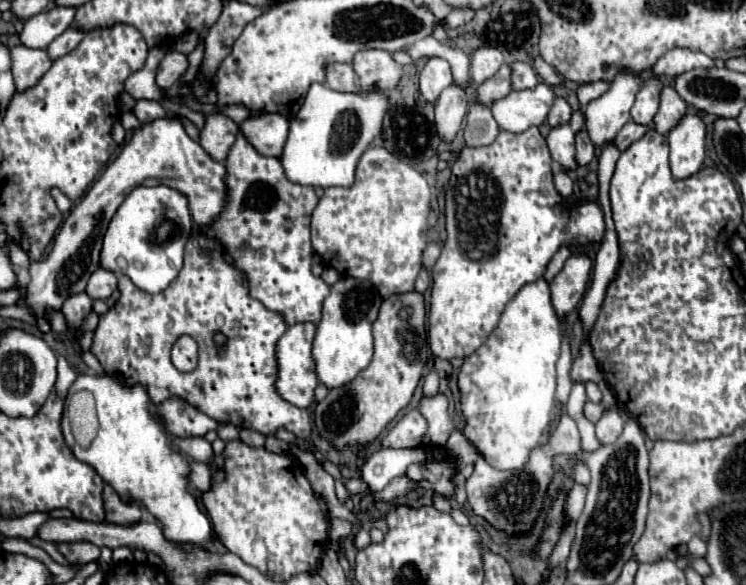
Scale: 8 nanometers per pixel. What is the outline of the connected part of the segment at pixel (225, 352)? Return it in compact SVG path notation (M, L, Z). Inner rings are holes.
M197 233L187 241L185 247L185 265L179 271L177 279L161 293L151 295L137 289L127 275L119 277L119 301L99 317L99 325L93 335L91 353L101 361L107 373L121 371L129 385L141 383L147 387L149 397L155 405L163 403L167 397L177 395L195 405L199 411L207 413L217 423L231 423L239 429L253 429L263 435L273 435L279 427L295 433L301 439L311 437L311 417L305 409L299 409L279 397L275 389L277 381L277 357L275 345L279 337L285 333L287 323L281 313L267 309L261 301L249 295L247 277L243 271L235 269L233 263L225 259L225 249L215 241L215 237ZM189 335L199 345L199 365L191 373L181 373L171 363L171 347L181 337ZM215 335L225 335L225 345L215 343Z

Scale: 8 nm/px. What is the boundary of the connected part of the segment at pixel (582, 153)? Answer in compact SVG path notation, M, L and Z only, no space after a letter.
M583 131L583 139L579 137L579 153L577 153L577 163L579 165L587 165L593 159L593 145L587 137L587 133Z

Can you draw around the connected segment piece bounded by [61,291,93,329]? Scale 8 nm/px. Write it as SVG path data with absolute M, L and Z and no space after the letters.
M77 293L77 295L71 295L65 303L63 303L63 313L67 317L67 323L75 329L83 323L85 315L91 311L91 305L93 305L93 299L87 297L87 293Z

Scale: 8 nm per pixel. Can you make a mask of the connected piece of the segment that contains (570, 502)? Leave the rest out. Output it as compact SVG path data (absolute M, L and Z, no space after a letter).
M575 483L567 495L567 501L565 501L565 515L571 517L571 519L577 519L583 511L583 505L585 505L585 495L587 495L587 487L585 485L579 485Z

